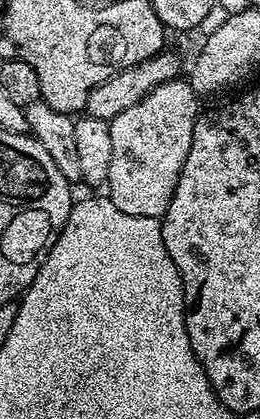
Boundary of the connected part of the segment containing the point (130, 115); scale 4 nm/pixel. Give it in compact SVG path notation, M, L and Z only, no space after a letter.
M177 77L158 85L152 92L146 93L136 105L123 110L109 122L111 156L106 195L114 201L114 205L118 205L118 209L122 209L122 213L130 213L130 217L160 219L174 197L186 153L190 153L196 116L202 111L201 100L191 82L184 80L183 83L182 80L183 78Z

